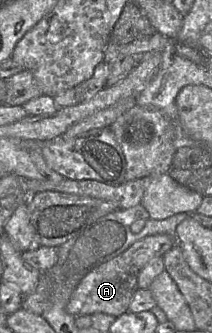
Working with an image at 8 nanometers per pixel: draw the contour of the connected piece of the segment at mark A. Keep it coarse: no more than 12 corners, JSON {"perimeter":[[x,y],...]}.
{"perimeter":[[155,234],[88,273],[66,311],[118,317],[139,271],[175,236]]}

